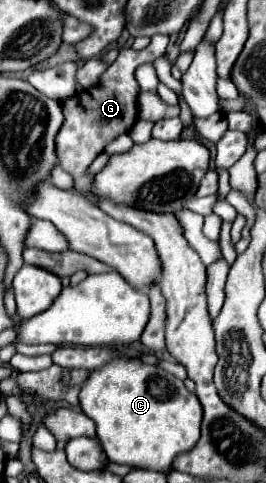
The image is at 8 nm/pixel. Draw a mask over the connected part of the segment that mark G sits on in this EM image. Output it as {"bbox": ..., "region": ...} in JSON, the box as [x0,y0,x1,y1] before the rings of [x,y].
{"bbox":[57,35,169,193],"region":[[[155,35],[143,51],[121,49],[115,63],[101,75],[99,87],[91,87],[89,91],[77,93],[61,103],[65,121],[57,133],[57,157],[59,157],[59,165],[75,177],[75,189],[87,193],[91,191],[89,189],[91,179],[87,175],[87,167],[113,137],[117,137],[119,133],[127,133],[133,127],[137,119],[137,107],[135,107],[137,83],[133,71],[137,65],[155,61],[157,57],[165,55],[167,43],[169,43],[167,35]]]}

